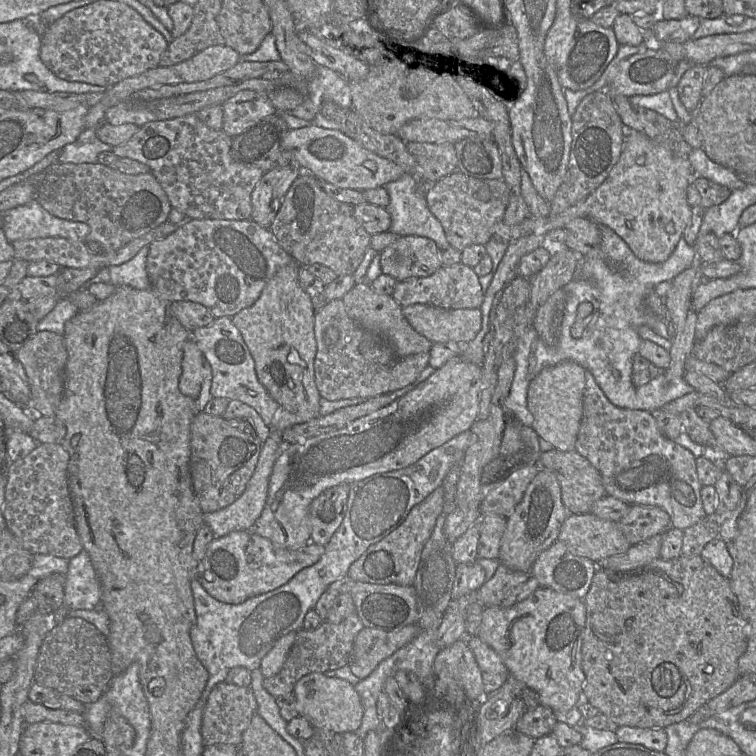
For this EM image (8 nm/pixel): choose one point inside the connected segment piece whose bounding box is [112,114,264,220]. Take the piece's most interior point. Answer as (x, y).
(192, 162)

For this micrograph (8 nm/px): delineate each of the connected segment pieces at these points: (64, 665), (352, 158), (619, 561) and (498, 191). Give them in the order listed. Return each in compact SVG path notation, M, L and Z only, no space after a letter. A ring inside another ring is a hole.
M68 616L61 624L53 626L43 640L35 668L34 682L57 690L83 704L91 704L101 697L113 676L107 637L84 619Z
M315 124L290 129L282 139L281 147L291 153L295 166L339 188L364 191L384 187L406 173L400 165L367 150L340 130L325 129Z
M658 534L644 542L631 546L620 555L611 556L597 562L597 568L613 571L630 571L645 566L660 558L663 534Z
M455 170L430 185L425 198L429 210L442 224L449 244L462 251L470 245L486 245L490 241L494 226L504 218L512 192L504 179L478 179ZM483 184L487 184L492 192L489 201L475 198L475 192Z

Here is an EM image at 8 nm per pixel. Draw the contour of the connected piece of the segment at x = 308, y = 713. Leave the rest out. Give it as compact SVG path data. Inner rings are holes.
M310 673L303 676L294 686L299 716L305 717L314 729L335 733L356 732L361 725L363 706L353 685L346 680L328 677L324 673Z

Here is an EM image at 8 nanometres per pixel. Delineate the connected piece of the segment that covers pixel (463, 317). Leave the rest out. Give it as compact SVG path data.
M417 303L404 306L402 311L410 325L432 343L454 341L458 344L465 344L474 340L482 327L480 308L444 309Z

